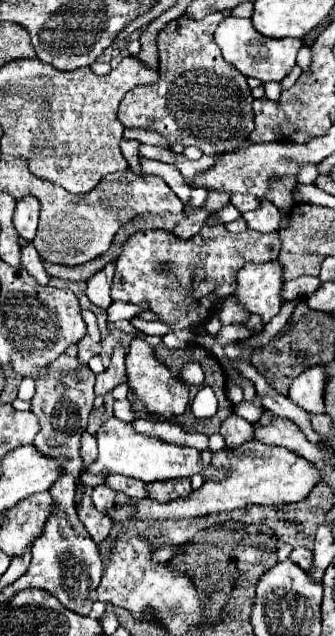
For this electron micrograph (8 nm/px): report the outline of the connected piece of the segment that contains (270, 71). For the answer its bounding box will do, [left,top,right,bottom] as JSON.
[215,16,303,82]

